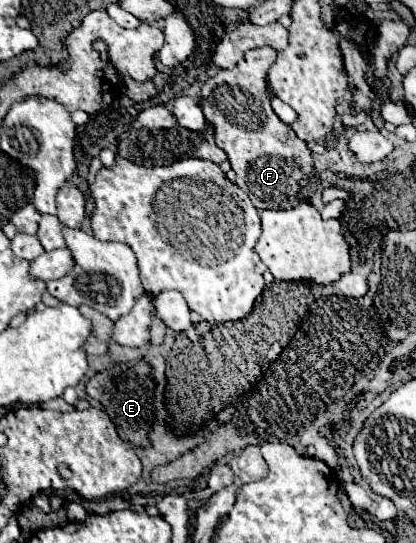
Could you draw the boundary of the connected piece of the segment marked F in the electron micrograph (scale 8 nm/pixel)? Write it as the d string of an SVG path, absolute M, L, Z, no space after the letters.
M268 46L248 50L232 70L220 70L214 78L210 78L202 86L200 104L208 124L216 130L216 144L224 148L224 152L228 154L228 162L236 172L236 184L248 194L252 204L256 208L288 210L298 206L300 200L306 196L306 192L316 190L318 178L314 174L312 152L306 146L306 142L302 142L288 124L280 122L280 118L276 118L270 106L270 96L266 92L266 72L274 60L276 60L276 50Z

